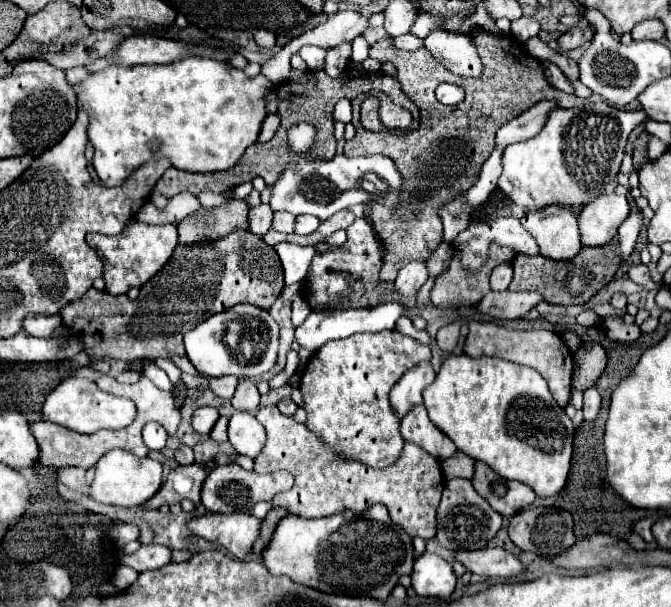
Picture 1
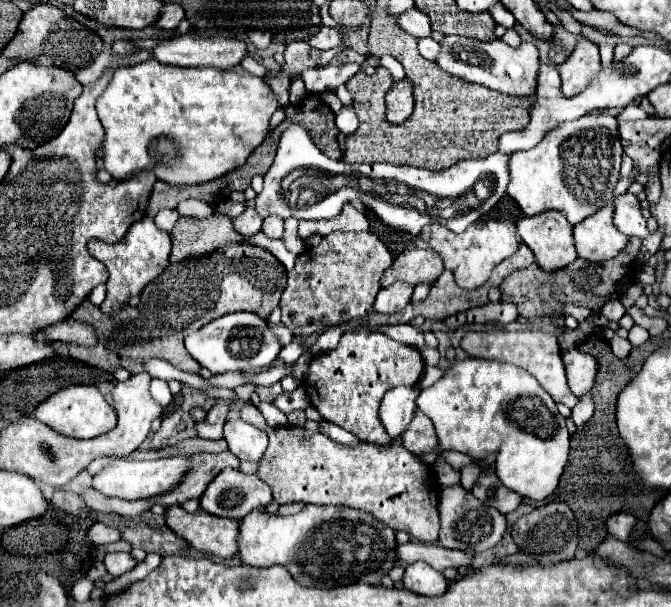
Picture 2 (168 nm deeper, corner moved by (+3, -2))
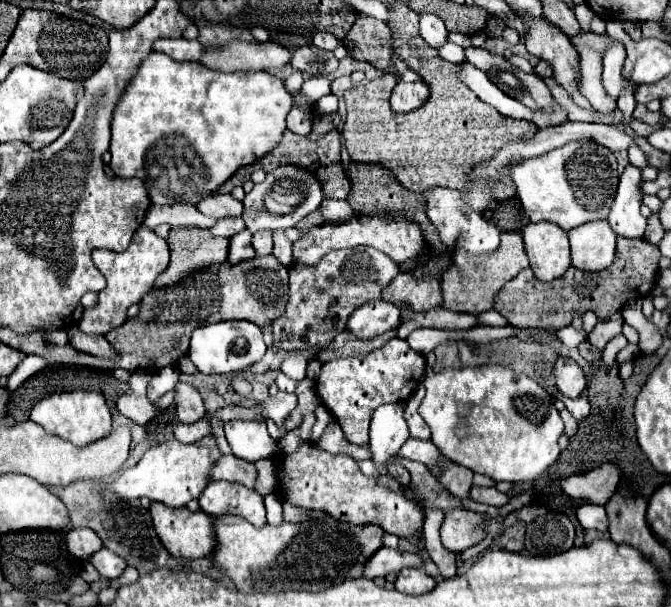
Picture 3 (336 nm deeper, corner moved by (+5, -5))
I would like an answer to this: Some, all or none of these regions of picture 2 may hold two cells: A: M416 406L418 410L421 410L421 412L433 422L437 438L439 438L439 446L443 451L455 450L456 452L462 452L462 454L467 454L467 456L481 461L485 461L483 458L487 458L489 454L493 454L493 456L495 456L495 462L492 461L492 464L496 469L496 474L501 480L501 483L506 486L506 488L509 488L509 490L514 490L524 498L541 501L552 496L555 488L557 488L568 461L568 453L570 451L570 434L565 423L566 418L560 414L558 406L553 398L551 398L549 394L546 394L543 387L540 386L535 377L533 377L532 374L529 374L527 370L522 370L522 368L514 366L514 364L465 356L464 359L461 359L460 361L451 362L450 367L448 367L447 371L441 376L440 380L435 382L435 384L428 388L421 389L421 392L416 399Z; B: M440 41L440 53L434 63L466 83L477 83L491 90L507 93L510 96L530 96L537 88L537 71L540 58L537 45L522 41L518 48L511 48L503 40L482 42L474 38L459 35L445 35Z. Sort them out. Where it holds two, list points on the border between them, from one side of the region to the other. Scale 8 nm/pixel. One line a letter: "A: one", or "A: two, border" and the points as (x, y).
A: one
B: one

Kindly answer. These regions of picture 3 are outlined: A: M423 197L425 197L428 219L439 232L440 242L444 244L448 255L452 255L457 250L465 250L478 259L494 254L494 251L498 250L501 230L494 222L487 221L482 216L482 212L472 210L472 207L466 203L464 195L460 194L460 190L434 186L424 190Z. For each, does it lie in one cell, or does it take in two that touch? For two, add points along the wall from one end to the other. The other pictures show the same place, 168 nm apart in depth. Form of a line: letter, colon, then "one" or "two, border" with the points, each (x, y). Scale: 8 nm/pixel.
A: one

